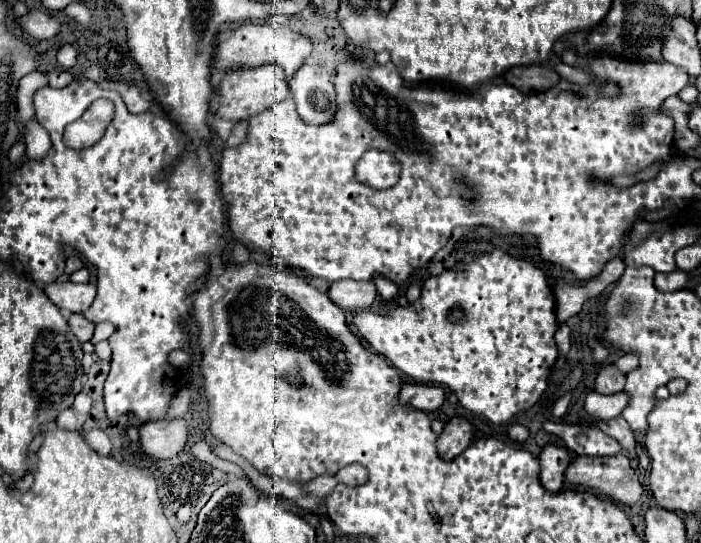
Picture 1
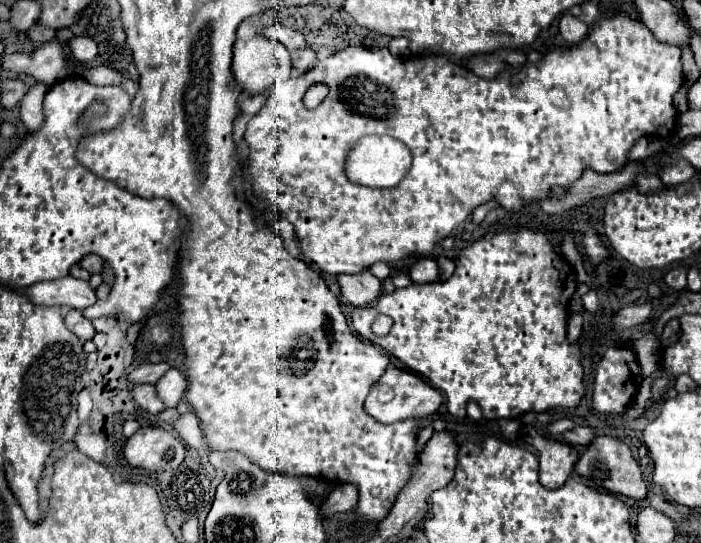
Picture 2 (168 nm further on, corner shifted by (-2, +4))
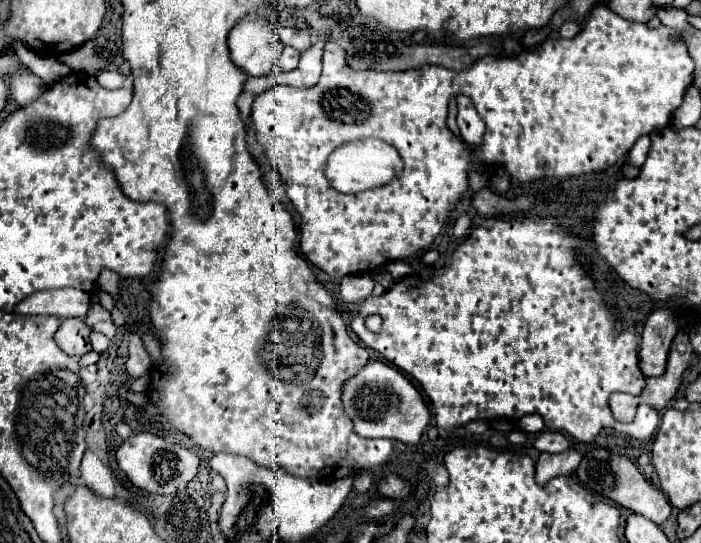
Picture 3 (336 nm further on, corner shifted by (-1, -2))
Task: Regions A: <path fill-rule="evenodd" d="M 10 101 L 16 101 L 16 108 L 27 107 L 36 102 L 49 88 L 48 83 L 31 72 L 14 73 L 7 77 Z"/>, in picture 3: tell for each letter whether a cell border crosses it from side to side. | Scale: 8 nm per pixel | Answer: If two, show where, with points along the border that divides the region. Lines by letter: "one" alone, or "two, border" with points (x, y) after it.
A: one

